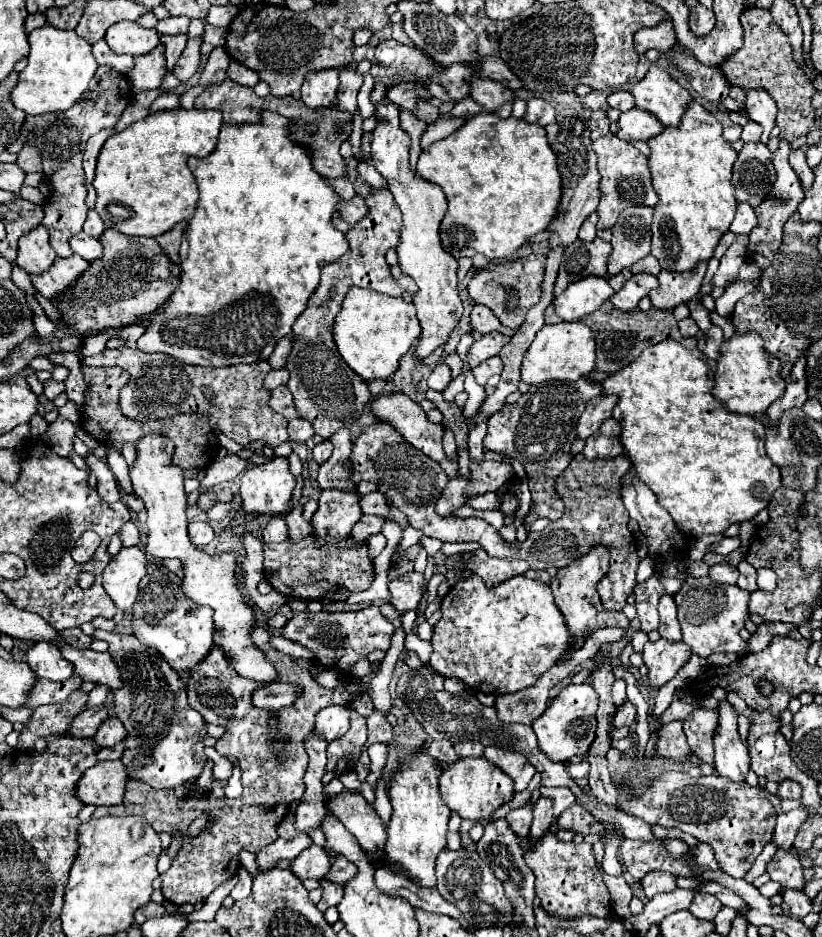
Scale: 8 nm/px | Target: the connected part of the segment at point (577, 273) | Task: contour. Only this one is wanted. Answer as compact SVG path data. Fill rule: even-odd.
M595 238L591 242L575 240L565 248L563 262L555 280L555 294L561 294L567 284L583 280L587 276L607 276L607 260L611 256L611 244Z

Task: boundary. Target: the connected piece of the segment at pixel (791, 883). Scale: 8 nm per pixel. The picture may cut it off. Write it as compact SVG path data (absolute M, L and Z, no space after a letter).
M777 850L773 860L767 864L767 872L771 880L779 882L783 888L805 888L803 866L799 858L791 856L789 852Z

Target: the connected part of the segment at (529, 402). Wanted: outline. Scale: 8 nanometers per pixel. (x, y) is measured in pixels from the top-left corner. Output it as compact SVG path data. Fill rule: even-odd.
M581 378L573 384L569 382L549 382L531 386L527 394L519 398L515 404L505 404L497 414L489 418L489 430L483 440L485 450L493 450L499 454L509 454L523 460L529 490L533 494L533 506L525 516L523 526L529 528L537 518L545 516L549 520L557 520L563 514L563 502L557 498L555 480L571 462L571 444L577 438L575 424L585 410L587 402L599 396L599 386Z

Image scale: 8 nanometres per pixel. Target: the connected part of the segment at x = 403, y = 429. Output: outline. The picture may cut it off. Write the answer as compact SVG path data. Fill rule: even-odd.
M381 396L371 404L371 410L379 422L393 424L409 444L413 444L417 450L421 450L435 462L441 462L445 458L441 446L441 438L445 432L443 424L429 422L425 410L409 396Z

